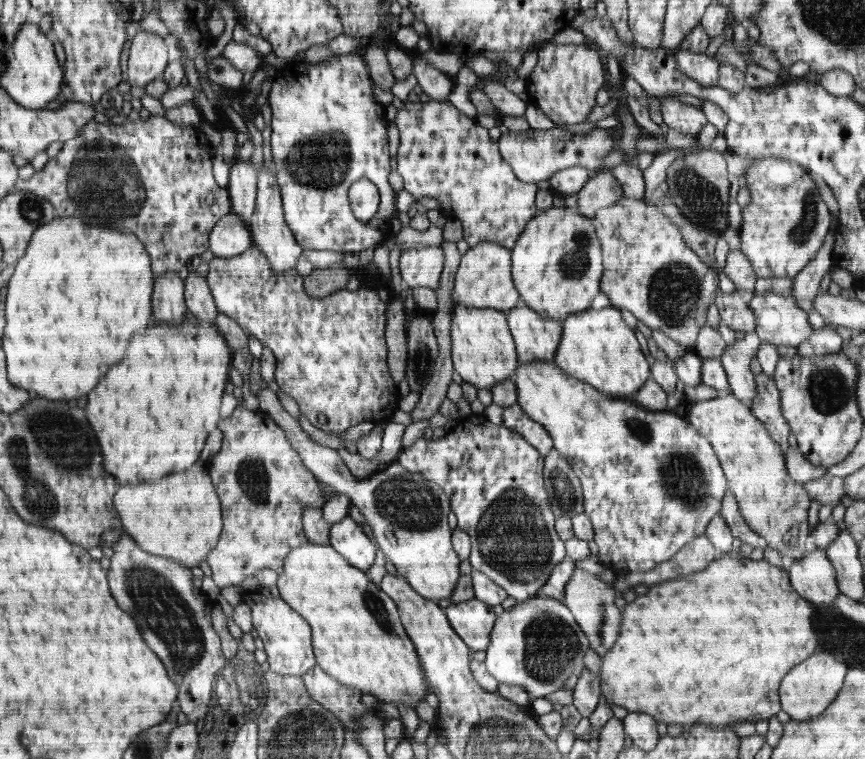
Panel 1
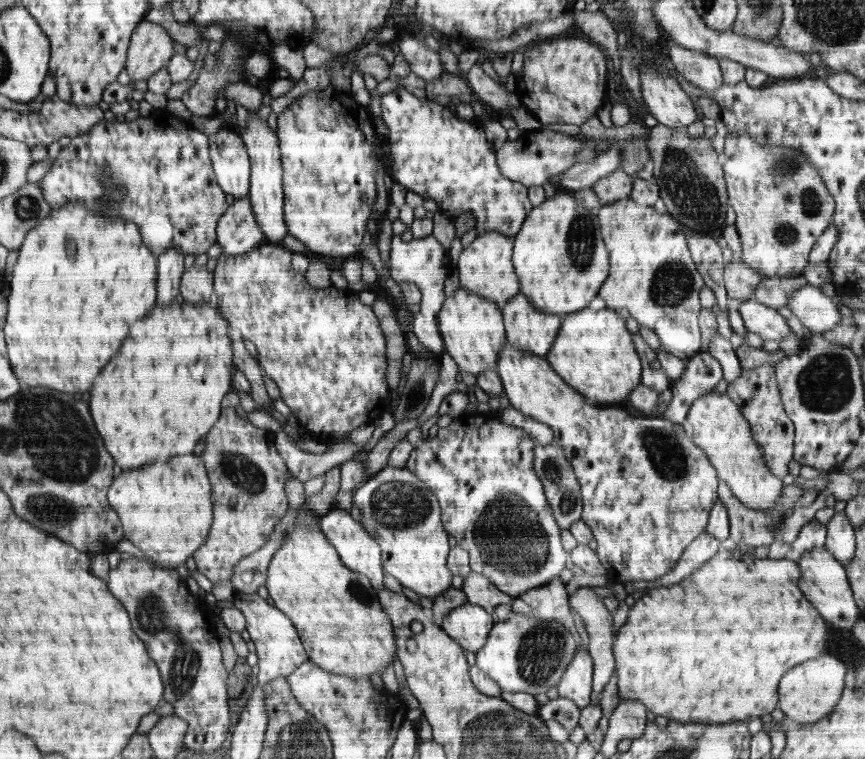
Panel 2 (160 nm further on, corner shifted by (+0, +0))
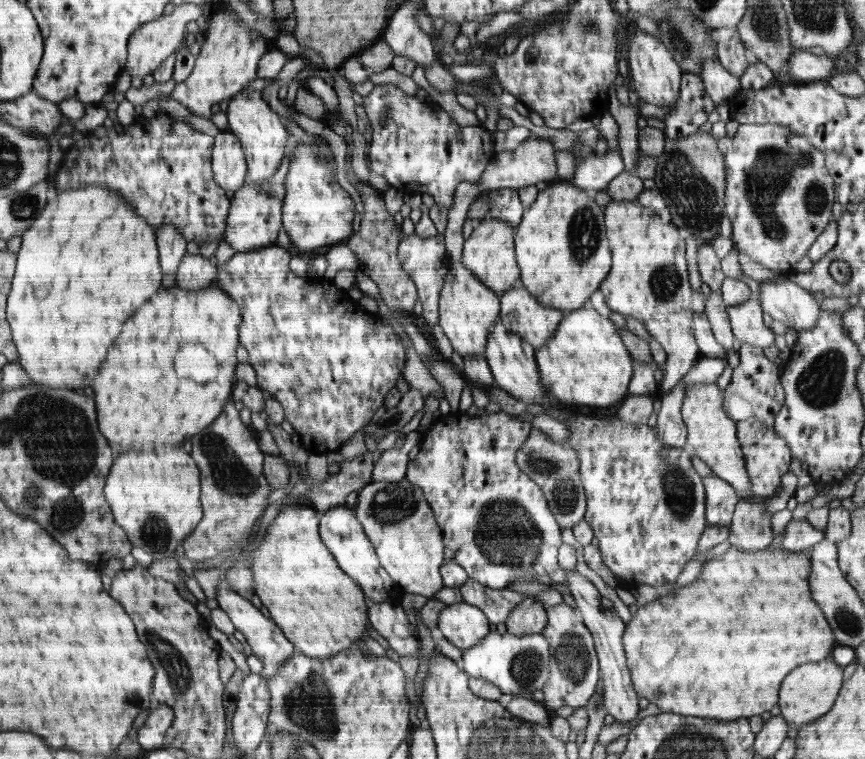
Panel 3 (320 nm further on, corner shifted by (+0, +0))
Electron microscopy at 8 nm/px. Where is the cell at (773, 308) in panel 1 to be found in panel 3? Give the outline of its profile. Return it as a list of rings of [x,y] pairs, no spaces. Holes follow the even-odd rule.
[[[750,298],[746,303],[727,307],[730,327],[736,339],[761,349],[774,345],[774,333],[764,325],[764,312],[758,299]]]

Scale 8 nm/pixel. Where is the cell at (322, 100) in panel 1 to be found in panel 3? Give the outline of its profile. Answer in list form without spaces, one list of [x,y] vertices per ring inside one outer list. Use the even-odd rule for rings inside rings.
[[[298,143],[288,148],[292,151],[291,158],[288,160],[288,169],[284,177],[285,197],[282,205],[281,219],[284,230],[286,230],[292,244],[298,247],[301,252],[314,251],[324,246],[335,247],[344,244],[345,240],[354,232],[354,207],[350,194],[343,189],[338,181],[335,180],[330,167],[326,164],[326,159],[320,159],[318,152],[308,145]]]

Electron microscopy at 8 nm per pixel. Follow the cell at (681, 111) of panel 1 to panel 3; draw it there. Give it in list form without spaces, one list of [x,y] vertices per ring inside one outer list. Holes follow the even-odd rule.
[[[640,28],[637,29],[628,46],[627,65],[634,88],[642,100],[658,106],[675,107],[679,97],[681,76],[684,72],[670,52],[666,50],[660,38]]]

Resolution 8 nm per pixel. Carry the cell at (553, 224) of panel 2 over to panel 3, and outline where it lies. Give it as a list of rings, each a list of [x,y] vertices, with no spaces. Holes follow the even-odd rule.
[[[570,181],[547,185],[537,194],[536,200],[525,209],[520,224],[514,228],[514,246],[517,266],[520,270],[520,284],[536,297],[546,309],[562,311],[565,314],[588,306],[589,298],[600,289],[602,280],[610,273],[610,248],[606,240],[604,207],[596,203],[596,192],[578,188]]]

